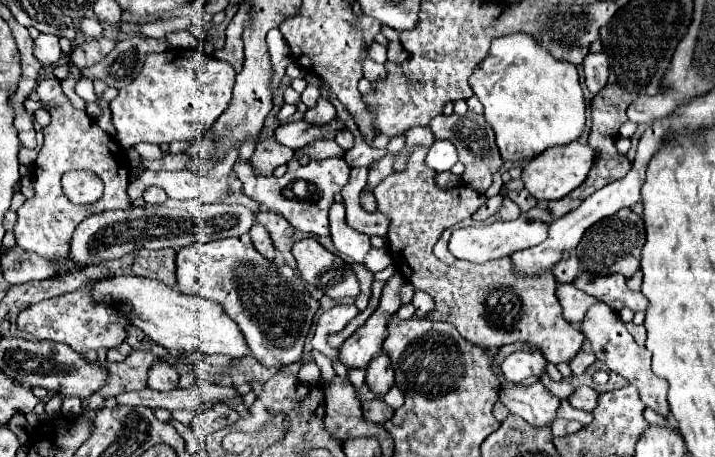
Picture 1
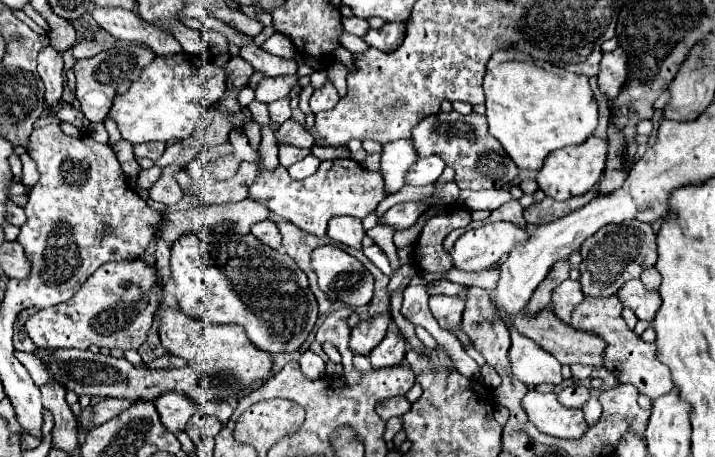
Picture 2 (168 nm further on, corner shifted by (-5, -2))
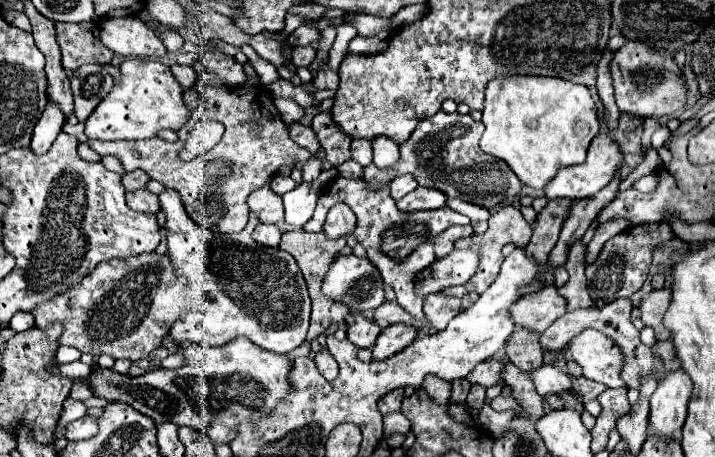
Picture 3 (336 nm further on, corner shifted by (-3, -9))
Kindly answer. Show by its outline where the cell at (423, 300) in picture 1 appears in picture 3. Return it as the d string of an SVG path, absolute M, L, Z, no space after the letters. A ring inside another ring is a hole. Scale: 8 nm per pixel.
M430 294L424 298L424 314L426 320L436 328L444 330L450 322L450 318L458 316L460 312L460 298L456 296L444 296L444 294Z

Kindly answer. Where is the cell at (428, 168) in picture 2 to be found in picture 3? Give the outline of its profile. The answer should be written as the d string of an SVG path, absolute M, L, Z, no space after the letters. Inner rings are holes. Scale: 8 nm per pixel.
M404 174L404 176L398 176L396 180L390 182L390 196L394 200L400 200L402 196L406 196L410 190L414 190L418 184L416 180L410 176L410 174Z

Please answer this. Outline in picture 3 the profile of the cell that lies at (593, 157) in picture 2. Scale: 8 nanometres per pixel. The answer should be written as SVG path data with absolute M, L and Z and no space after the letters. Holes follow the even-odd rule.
M598 134L590 148L588 148L588 158L584 164L578 164L578 166L570 166L570 168L562 168L558 170L558 174L554 176L554 180L550 182L550 186L546 186L546 198L552 200L552 198L588 198L588 196L594 196L596 192L600 192L604 186L610 184L610 180L616 176L618 168L624 164L624 154L620 150L620 144L610 138L608 134Z

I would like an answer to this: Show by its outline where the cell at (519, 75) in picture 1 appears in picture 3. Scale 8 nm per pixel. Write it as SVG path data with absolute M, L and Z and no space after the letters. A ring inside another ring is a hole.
M510 76L510 78L494 78L486 86L482 124L486 126L480 148L486 154L492 154L504 160L510 170L530 188L544 190L544 186L556 176L562 166L582 164L586 160L586 150L592 138L598 134L598 116L596 104L586 86L548 76Z

